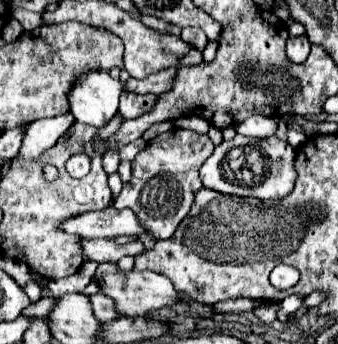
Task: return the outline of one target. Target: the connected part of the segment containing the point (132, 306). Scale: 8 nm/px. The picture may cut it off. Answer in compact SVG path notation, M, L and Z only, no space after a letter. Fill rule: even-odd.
M104 262L96 268L94 278L100 284L100 292L114 300L114 308L120 316L146 316L146 312L170 306L178 302L172 282L156 272L122 272L116 262Z

